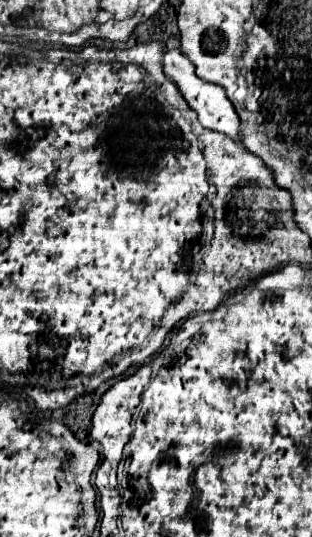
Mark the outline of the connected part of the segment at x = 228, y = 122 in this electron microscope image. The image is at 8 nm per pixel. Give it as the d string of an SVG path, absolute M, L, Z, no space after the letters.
M178 49L174 51L166 51L164 53L164 59L162 59L162 69L164 69L164 75L166 79L170 79L178 91L182 93L182 97L186 99L186 103L196 111L198 115L198 121L204 129L210 129L210 131L218 131L218 133L224 133L228 135L230 139L234 139L236 143L240 143L240 137L238 137L238 129L240 129L240 119L238 119L238 113L234 111L232 103L228 101L226 97L226 91L214 83L206 83L202 81L200 77L196 77L194 73L194 67L192 67L192 61Z

